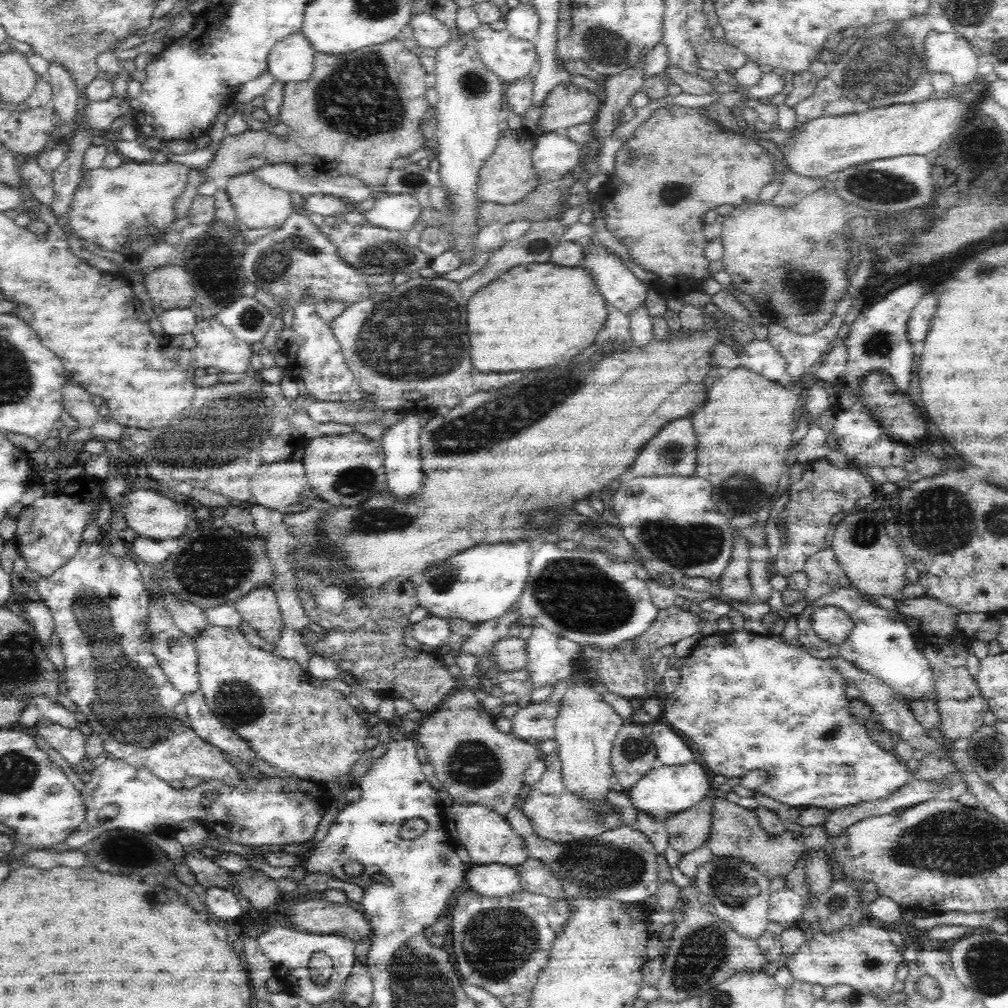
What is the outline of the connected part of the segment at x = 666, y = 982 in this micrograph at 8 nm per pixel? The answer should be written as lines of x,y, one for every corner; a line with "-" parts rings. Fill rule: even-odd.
689,877
689,882
688,886
679,890
679,899
687,908
686,916
675,924
673,933
666,942
662,975
655,985
660,999
664,1001
700,999
700,996
712,992
732,976
758,972
766,966
765,956
758,951
757,941
742,938
717,916
707,913
706,908
696,898
699,886
696,877

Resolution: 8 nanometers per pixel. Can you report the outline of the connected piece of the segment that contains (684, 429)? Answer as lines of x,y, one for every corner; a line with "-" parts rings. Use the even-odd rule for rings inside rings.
682,416
678,420
670,420
658,428
658,432
646,440
642,452
632,460
628,474
632,478
646,476
694,476
696,474
696,444
694,444
694,428
690,416

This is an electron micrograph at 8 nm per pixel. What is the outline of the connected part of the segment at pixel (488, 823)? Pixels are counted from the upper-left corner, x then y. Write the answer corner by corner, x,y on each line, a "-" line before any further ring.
458,804
446,808
447,817
451,817
456,825
459,841
470,853
474,865
500,863
517,867
527,859
523,840
510,829
506,818
499,816
494,810
481,804

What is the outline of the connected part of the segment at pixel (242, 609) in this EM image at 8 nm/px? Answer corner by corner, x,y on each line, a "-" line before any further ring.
260,581
234,604
242,620
249,622
266,641
278,641
284,630
282,611
270,583

